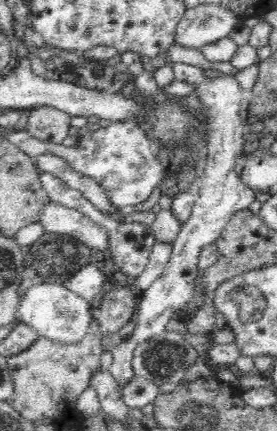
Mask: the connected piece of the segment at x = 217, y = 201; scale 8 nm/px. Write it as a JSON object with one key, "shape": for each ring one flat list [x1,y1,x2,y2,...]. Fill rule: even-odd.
{"shape":[[184,62,171,63,173,68,173,74,176,79,186,81,188,83,196,83,196,93,200,103,204,108,201,108,202,122,206,125,205,139,208,143,208,153,206,156,206,166,204,166,204,172,202,172,202,182,200,182,200,190,196,202,192,205,190,216,181,224,180,230,173,240,173,249,162,271,162,274,148,287,146,292,142,293,142,300,140,300,140,307,136,311,134,330,132,335,126,340,123,340,121,344,113,351,114,361,109,366,108,370,110,375,121,385,126,386,132,378,135,377,134,371,132,371,132,356,134,356,134,350,140,342,144,340,150,340,150,338,162,334,166,331,167,325,171,318,178,316,182,308,186,304,190,303,190,300,194,299,196,295,196,280,199,256,202,252,202,248,210,243,215,243,217,238,220,238,222,230,226,226,229,218,235,212,242,209,248,209,250,204,254,204,259,197,249,186,246,186,241,181,241,176,236,173,234,167,236,166,236,160,244,148,243,138,243,121,239,118,239,111,243,104,242,90,238,81,235,79,234,74,222,74,222,78,212,78,209,80,207,76,203,75,204,70,198,66,192,64,184,64]]}

